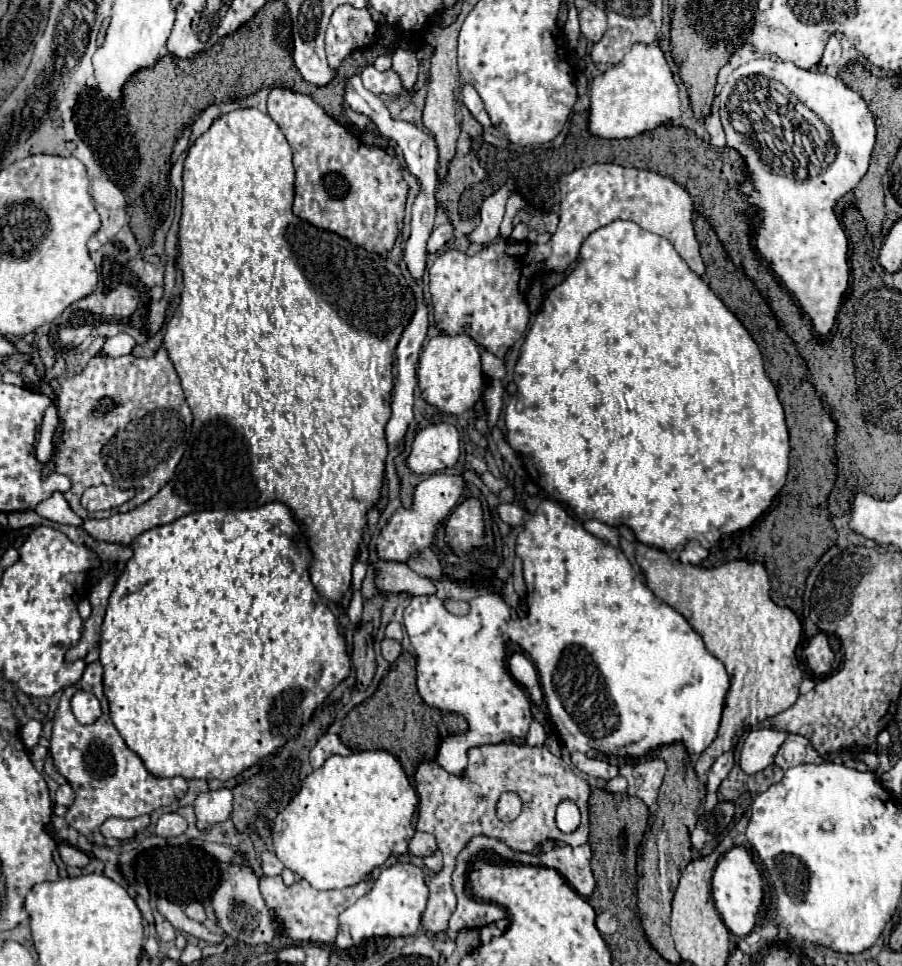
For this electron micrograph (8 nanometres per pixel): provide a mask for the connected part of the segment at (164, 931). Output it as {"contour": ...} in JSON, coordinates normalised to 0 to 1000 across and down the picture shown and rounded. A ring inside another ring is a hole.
{"contour":[[[176,950],[174,952],[174,969],[178,975],[190,975],[190,973],[194,973],[194,961],[185,952]]]}

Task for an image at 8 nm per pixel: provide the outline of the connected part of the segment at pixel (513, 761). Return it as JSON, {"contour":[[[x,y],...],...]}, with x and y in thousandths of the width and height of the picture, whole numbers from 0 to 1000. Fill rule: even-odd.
{"contour":[[[538,770],[520,776],[520,793],[513,803],[496,801],[484,789],[467,789],[460,799],[460,818],[465,822],[465,849],[462,859],[476,861],[484,867],[484,876],[491,882],[492,898],[475,913],[473,942],[469,948],[469,961],[478,967],[493,965],[500,946],[504,944],[507,930],[500,917],[500,905],[509,882],[527,865],[542,865],[562,874],[569,882],[589,882],[604,870],[622,870],[633,876],[651,872],[653,865],[653,841],[651,828],[655,816],[651,807],[637,801],[637,797],[620,783],[613,783],[604,772],[584,770]],[[558,820],[571,820],[580,830],[580,841],[569,851],[555,851],[549,843],[549,832]],[[624,826],[640,830],[646,851],[637,863],[624,863],[615,855],[615,836]]]}

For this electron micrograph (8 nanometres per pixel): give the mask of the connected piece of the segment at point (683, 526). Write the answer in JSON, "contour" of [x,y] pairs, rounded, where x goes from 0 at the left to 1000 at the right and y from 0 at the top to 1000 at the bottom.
{"contour":[[[684,228],[664,236],[649,248],[642,261],[642,273],[626,292],[606,304],[602,321],[593,327],[578,358],[569,395],[573,404],[560,422],[562,458],[578,470],[584,491],[642,538],[660,536],[675,545],[688,540],[704,551],[708,561],[726,565],[739,573],[753,573],[768,559],[786,569],[802,555],[830,547],[854,526],[864,507],[870,503],[875,487],[875,449],[861,404],[846,383],[841,358],[819,329],[808,323],[808,319],[771,282],[766,282],[746,253],[735,244],[713,238],[704,230]]]}

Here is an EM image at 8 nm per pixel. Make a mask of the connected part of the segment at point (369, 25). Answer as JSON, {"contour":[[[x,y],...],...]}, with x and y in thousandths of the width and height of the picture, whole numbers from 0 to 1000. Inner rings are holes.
{"contour":[[[387,4],[376,6],[365,23],[360,37],[363,62],[374,70],[394,50],[407,50],[416,43],[418,25],[411,21],[407,8],[394,10]]]}

